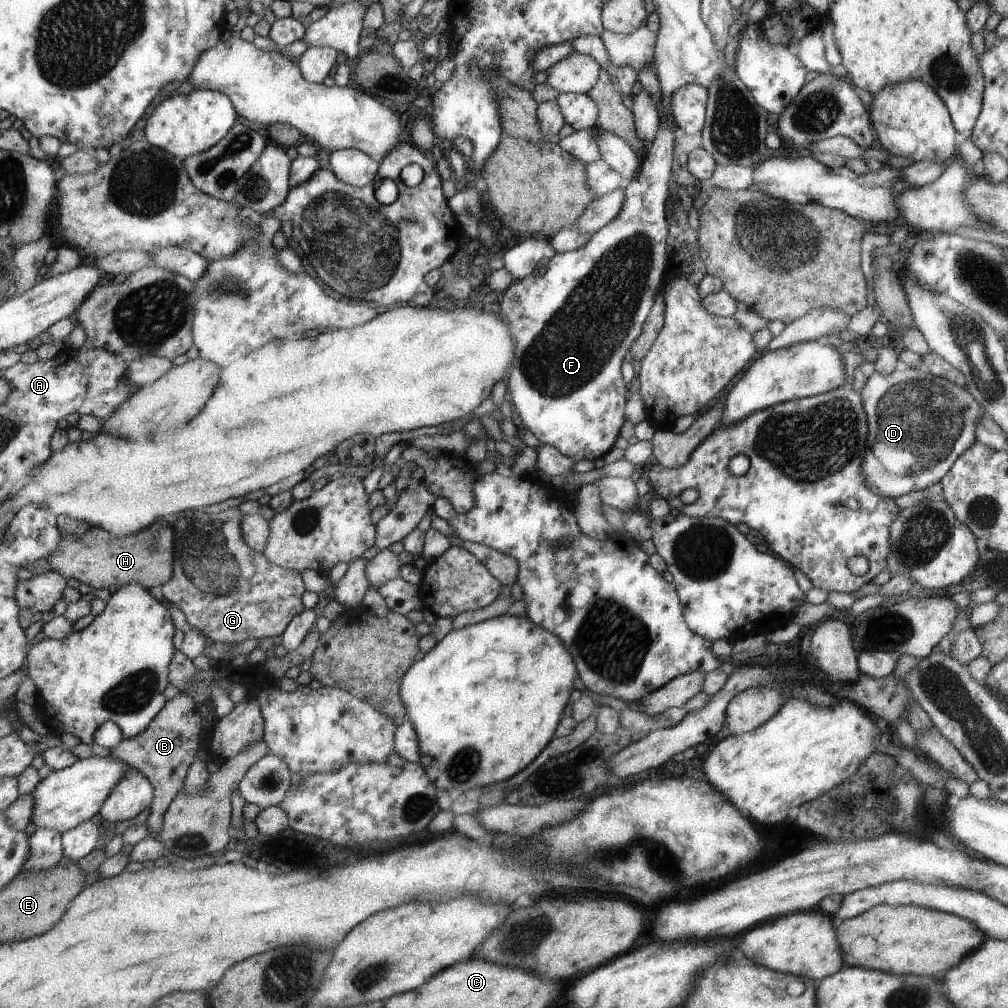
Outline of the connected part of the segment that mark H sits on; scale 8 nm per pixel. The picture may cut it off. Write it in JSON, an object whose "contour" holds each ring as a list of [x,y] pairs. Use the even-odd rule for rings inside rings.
{"contour":[[[155,522],[149,530],[141,530],[141,534],[133,536],[113,536],[107,530],[93,526],[89,532],[79,535],[62,535],[52,555],[49,555],[49,564],[53,571],[61,573],[65,578],[75,578],[86,583],[92,589],[118,586],[123,588],[129,582],[140,582],[145,586],[163,586],[172,577],[175,540],[171,524]]]}

